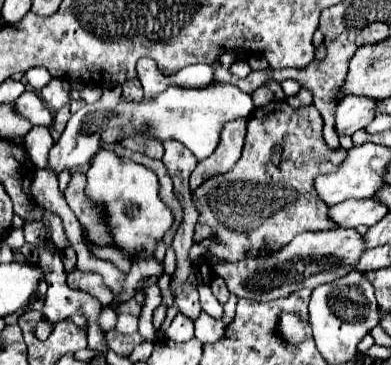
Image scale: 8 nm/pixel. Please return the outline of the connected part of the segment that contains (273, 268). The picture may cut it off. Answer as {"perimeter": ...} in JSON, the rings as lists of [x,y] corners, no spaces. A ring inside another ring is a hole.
{"perimeter":[[[332,228],[324,232],[304,232],[296,236],[290,244],[274,252],[272,256],[244,258],[240,262],[220,262],[214,274],[220,276],[228,290],[238,298],[270,302],[276,298],[286,298],[300,288],[316,288],[320,284],[334,282],[348,272],[352,272],[356,260],[362,256],[362,236],[352,228]]]}

